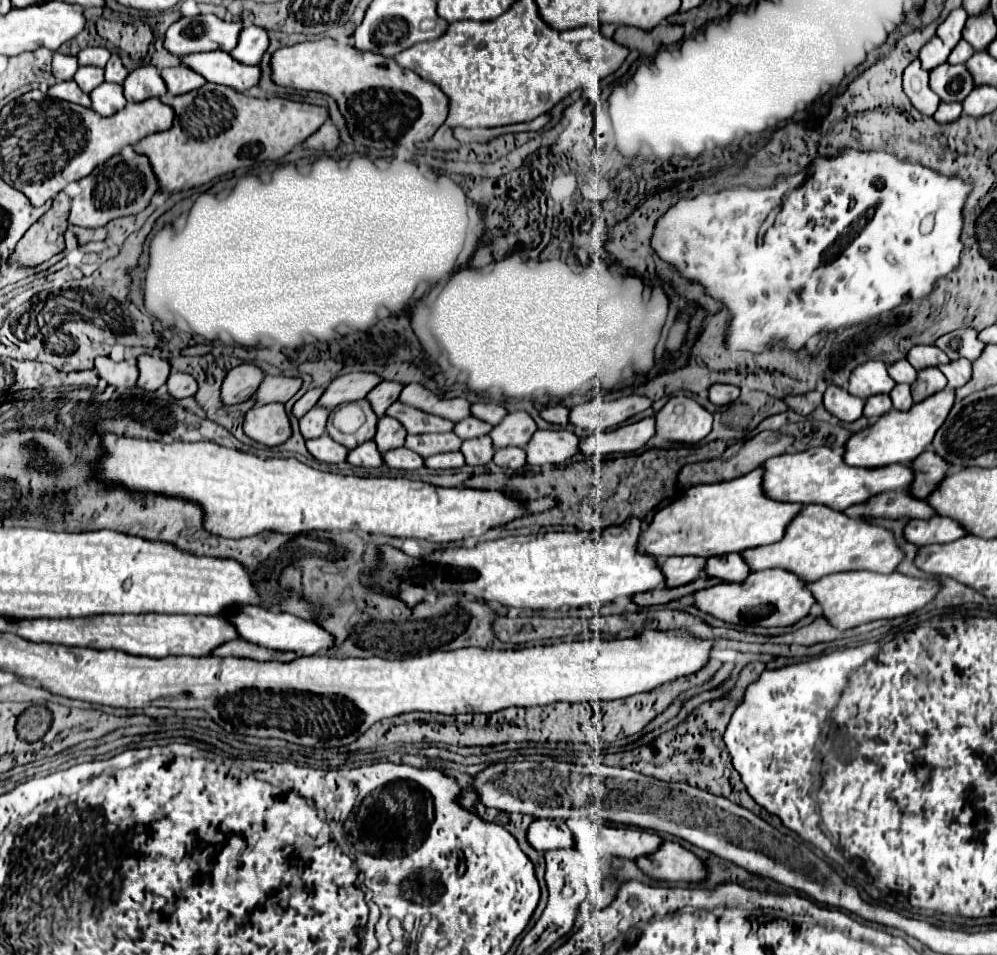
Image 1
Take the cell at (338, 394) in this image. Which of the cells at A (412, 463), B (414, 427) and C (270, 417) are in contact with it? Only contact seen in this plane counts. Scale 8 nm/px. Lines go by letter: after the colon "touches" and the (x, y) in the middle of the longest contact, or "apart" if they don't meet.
A: apart
B: apart
C: apart

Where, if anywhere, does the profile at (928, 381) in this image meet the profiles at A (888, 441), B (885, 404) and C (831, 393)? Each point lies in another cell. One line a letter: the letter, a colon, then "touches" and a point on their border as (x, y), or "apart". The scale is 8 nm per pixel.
A: touches (931, 395)
B: apart
C: apart

